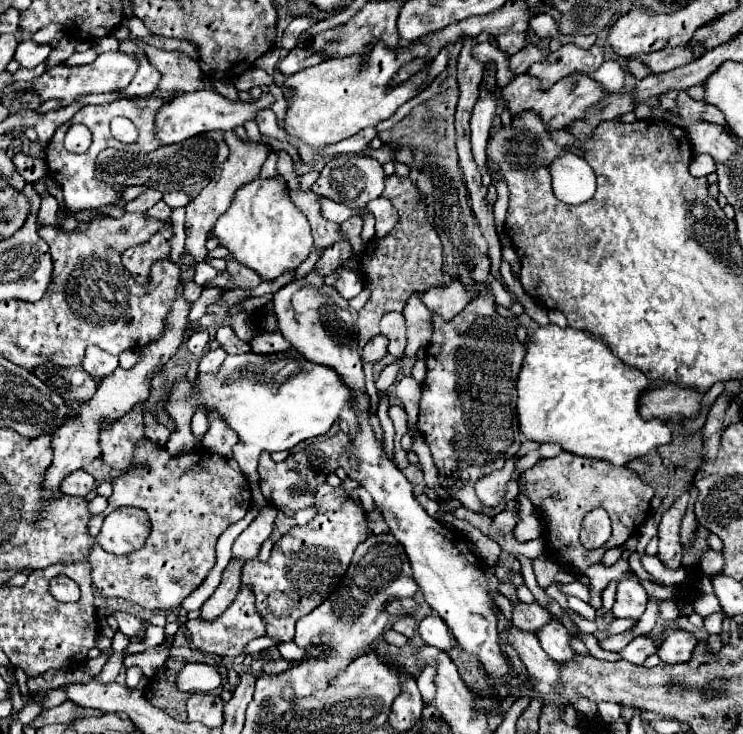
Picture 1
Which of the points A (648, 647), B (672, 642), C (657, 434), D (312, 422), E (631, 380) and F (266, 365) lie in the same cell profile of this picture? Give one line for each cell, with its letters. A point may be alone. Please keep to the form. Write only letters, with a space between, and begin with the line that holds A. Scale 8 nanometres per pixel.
A
B
C E
D F

